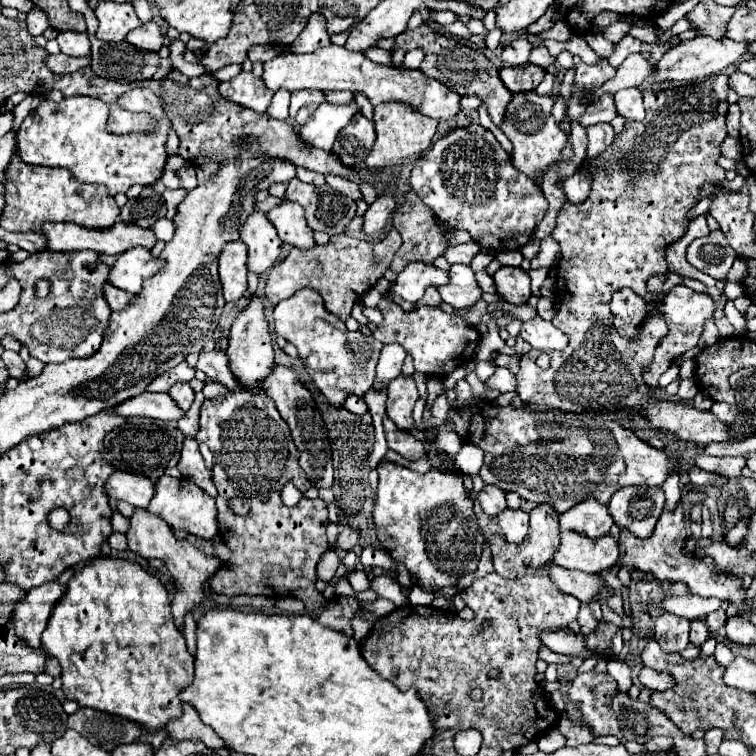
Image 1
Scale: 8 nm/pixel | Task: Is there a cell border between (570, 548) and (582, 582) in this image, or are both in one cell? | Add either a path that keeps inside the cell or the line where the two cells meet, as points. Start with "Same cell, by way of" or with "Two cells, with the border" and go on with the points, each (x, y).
Two cells, with the border (551, 562), (553, 562), (553, 564), (557, 565), (558, 567), (563, 567), (565, 570), (580, 570), (584, 573), (598, 574)

